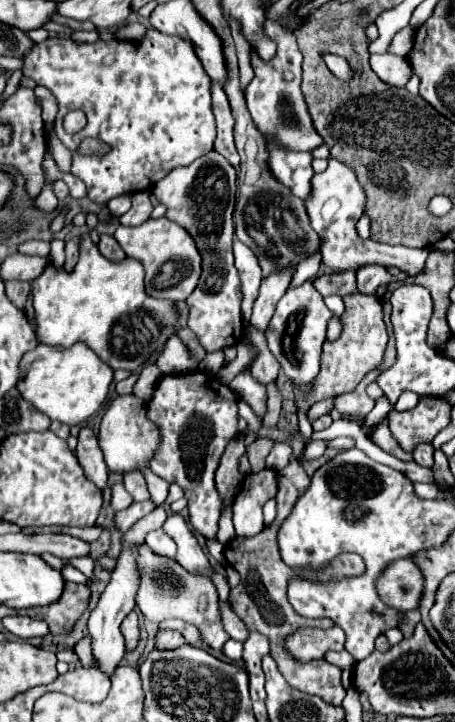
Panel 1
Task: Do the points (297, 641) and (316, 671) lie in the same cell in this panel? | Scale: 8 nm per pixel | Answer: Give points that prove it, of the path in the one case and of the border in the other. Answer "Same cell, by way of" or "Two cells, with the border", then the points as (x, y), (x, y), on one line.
Two cells, with the border (280, 644), (285, 653), (288, 653), (289, 657), (293, 658), (293, 661), (301, 662), (303, 665), (313, 661), (325, 661)

